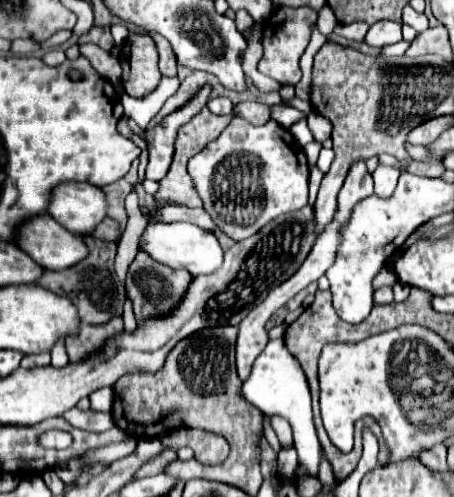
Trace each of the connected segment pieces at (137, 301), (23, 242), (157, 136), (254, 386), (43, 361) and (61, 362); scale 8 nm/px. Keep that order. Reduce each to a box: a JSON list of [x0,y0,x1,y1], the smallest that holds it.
[[126,250,194,326],[18,214,90,272],[144,84,212,182],[240,340,322,476],[22,354,50,368],[52,342,70,368]]

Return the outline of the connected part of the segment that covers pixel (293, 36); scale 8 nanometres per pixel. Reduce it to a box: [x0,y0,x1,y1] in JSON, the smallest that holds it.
[258,6,318,86]

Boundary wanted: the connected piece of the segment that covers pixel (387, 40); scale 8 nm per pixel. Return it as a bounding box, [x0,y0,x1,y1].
[364,20,402,48]

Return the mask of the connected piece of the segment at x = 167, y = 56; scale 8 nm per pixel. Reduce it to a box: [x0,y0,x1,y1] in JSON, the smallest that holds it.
[150,32,176,76]

